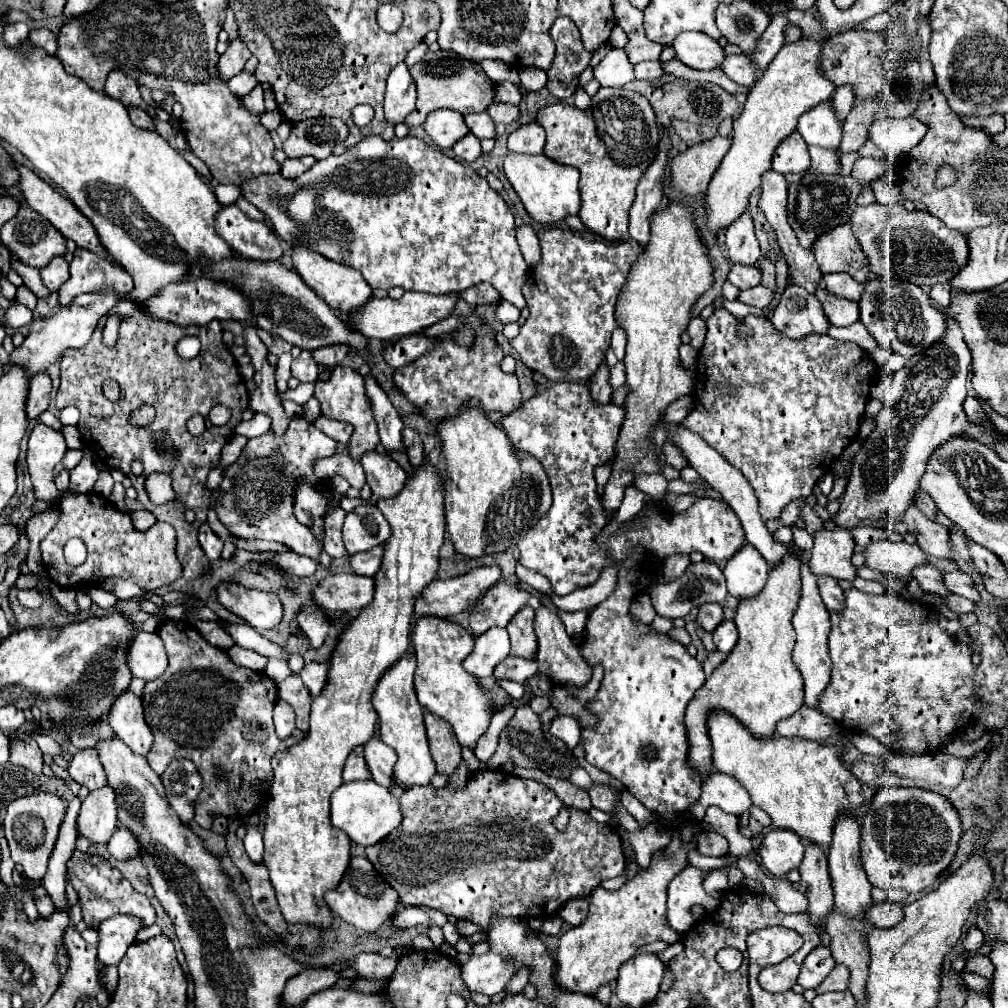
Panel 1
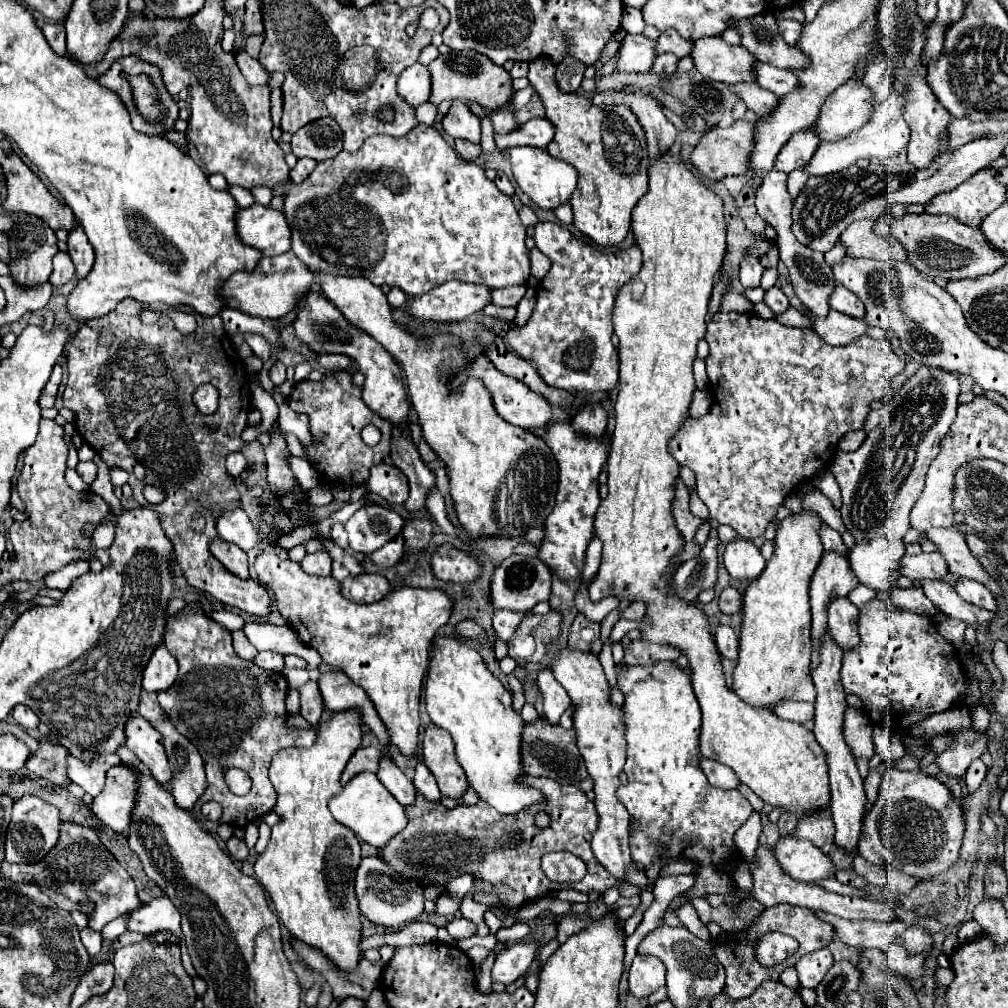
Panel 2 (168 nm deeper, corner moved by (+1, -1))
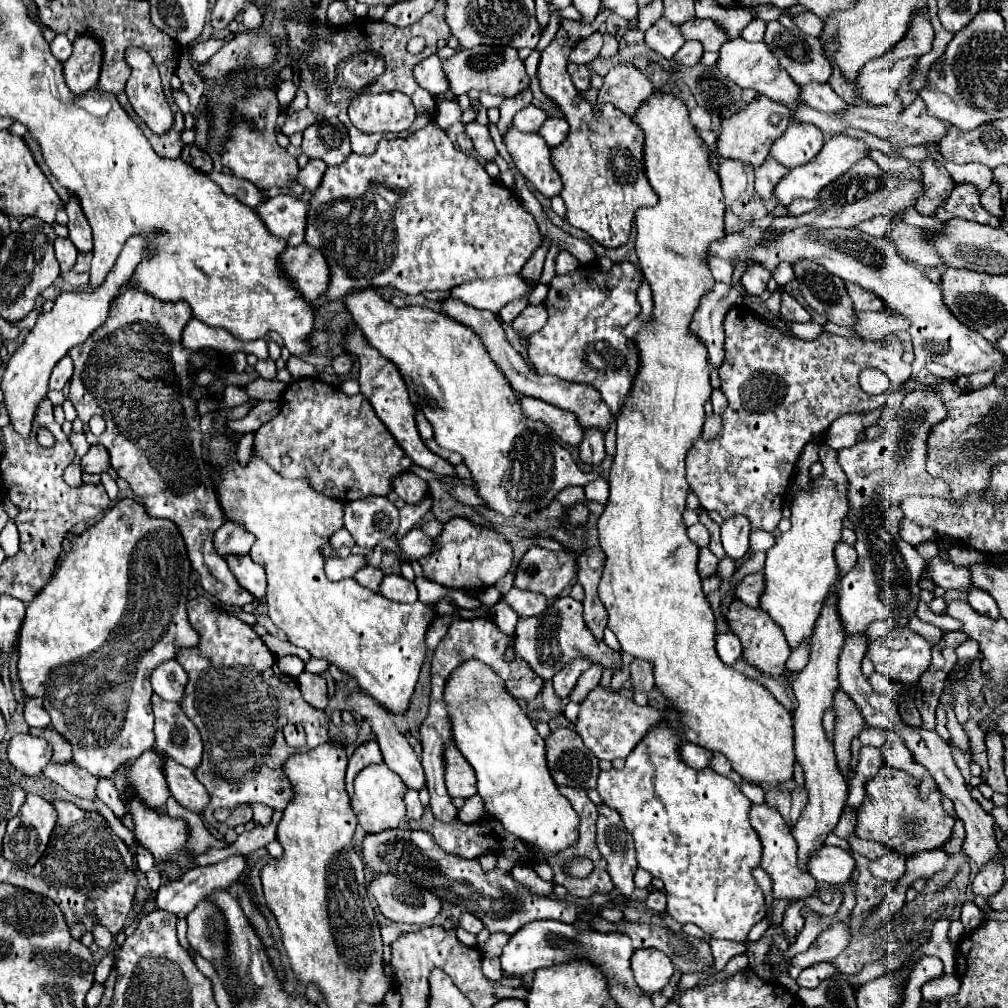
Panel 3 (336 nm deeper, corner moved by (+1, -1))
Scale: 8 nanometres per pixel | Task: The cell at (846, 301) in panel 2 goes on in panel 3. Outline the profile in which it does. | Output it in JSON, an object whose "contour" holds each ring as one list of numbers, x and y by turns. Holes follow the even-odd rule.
{"contour":[[849,281,847,291,855,303,855,311,883,311,885,309,885,303,881,301,881,297,877,297,875,293,869,293,857,283]]}

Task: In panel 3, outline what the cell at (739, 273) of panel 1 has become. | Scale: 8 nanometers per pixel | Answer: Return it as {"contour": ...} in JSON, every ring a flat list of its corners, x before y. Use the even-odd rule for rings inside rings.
{"contour":[[779,265,779,269,773,273,773,279,777,281,777,285,787,285,795,279,795,271,791,265]]}

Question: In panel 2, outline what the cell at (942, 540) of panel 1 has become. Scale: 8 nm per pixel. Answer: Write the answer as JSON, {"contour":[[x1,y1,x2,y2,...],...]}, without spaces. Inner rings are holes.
{"contour":[[931,529,925,535,927,535,927,539,931,539,937,545,937,549,945,557,951,573,985,583,985,585,989,585,991,593,997,599,1001,597,1001,589,999,589,997,579,993,579,989,573,985,573,983,567,979,565,979,561,971,555,971,551,963,539,963,533,953,531,953,529]]}

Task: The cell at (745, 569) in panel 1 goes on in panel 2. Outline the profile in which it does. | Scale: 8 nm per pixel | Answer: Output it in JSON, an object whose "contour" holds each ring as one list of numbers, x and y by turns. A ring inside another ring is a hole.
{"contour":[[741,537,727,543,723,553,723,563,727,573,737,581,753,581,765,569,765,559,759,547,755,547,753,541]]}

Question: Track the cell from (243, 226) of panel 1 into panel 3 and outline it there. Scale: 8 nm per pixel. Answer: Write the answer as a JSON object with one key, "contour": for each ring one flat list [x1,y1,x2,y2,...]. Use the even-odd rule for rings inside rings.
{"contour":[[277,195,257,207,259,217,267,229,285,239,291,247,297,247,305,241,305,223,309,213,309,201,299,201,291,195]]}

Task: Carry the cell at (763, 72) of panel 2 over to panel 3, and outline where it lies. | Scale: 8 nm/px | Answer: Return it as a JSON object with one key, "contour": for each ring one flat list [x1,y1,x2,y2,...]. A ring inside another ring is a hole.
{"contour":[[829,83,827,85,803,85,801,89,803,89,803,101,821,113,829,113,829,115,843,113,849,107,839,95,835,95]]}

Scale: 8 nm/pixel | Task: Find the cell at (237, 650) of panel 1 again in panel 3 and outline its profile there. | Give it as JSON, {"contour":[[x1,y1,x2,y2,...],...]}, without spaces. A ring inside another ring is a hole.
{"contour":[[285,655,285,657,279,657,279,669,289,677,299,677,305,669,305,663,295,655]]}

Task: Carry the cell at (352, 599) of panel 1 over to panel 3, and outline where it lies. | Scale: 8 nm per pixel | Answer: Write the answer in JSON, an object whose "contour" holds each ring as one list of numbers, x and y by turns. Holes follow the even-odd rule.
{"contour":[[387,575,381,585,381,595,399,601,399,603,415,603,417,601,417,589,413,581,407,581,401,575]]}

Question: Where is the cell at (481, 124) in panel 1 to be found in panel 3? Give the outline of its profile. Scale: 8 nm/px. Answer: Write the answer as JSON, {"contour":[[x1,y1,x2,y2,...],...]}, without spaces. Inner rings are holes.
{"contour":[[529,105,529,107,521,109,521,111,517,111,517,115,513,117,513,125,519,131,539,131,547,117,549,117,549,113,545,109]]}

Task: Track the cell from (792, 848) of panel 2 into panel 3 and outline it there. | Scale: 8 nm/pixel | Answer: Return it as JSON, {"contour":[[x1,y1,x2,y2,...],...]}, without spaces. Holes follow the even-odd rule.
{"contour":[[825,845,815,855,811,855,809,861,811,877,815,877,815,881,823,881,831,885,847,883,853,875,853,869,855,869,853,855,841,847]]}

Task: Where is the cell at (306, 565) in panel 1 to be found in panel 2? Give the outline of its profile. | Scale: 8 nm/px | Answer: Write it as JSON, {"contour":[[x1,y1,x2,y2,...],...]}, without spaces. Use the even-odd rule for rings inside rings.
{"contour":[[317,551,301,561,301,569,309,575,331,575,331,559,325,551]]}

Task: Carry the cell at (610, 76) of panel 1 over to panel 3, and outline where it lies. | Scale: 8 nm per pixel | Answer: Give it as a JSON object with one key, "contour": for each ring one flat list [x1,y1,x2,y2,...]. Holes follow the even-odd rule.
{"contour":[[661,17,655,25,651,25,645,33,645,41,647,45,657,51,661,57,671,59,685,43,683,33,677,29,677,25,673,25,671,21,667,21,665,17]]}

